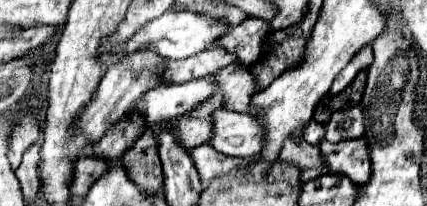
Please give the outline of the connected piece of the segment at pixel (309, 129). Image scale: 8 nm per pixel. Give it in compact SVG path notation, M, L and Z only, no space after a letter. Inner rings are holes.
M311 121L311 123L307 123L307 127L303 127L303 139L307 141L307 143L319 143L321 139L325 137L325 127L323 125L319 125L317 121Z

